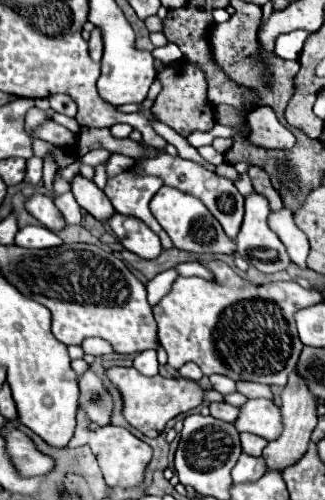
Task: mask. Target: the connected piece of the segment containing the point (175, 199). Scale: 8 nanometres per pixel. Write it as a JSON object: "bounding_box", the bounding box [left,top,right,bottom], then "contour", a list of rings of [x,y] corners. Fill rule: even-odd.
{"bounding_box":[151,187,237,255],"contour":[[[161,187],[157,195],[151,199],[151,213],[159,221],[159,225],[167,231],[173,245],[181,251],[193,253],[193,255],[233,255],[237,251],[237,245],[233,239],[229,239],[219,225],[219,221],[211,215],[211,211],[193,195],[187,195],[173,187]]]}

